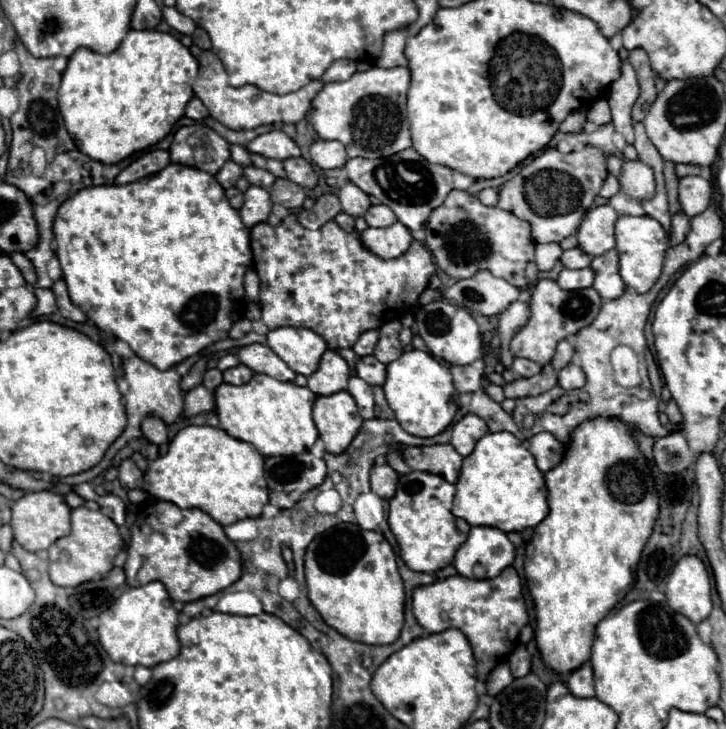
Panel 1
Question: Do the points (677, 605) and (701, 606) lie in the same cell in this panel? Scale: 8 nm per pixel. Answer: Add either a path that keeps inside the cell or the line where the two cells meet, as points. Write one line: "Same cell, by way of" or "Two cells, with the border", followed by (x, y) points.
Same cell, by way of (699, 601)

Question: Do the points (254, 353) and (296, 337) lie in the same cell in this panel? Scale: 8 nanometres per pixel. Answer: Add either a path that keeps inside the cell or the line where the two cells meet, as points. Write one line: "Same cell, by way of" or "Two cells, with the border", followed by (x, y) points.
Two cells, with the border (266, 343), (298, 375)

